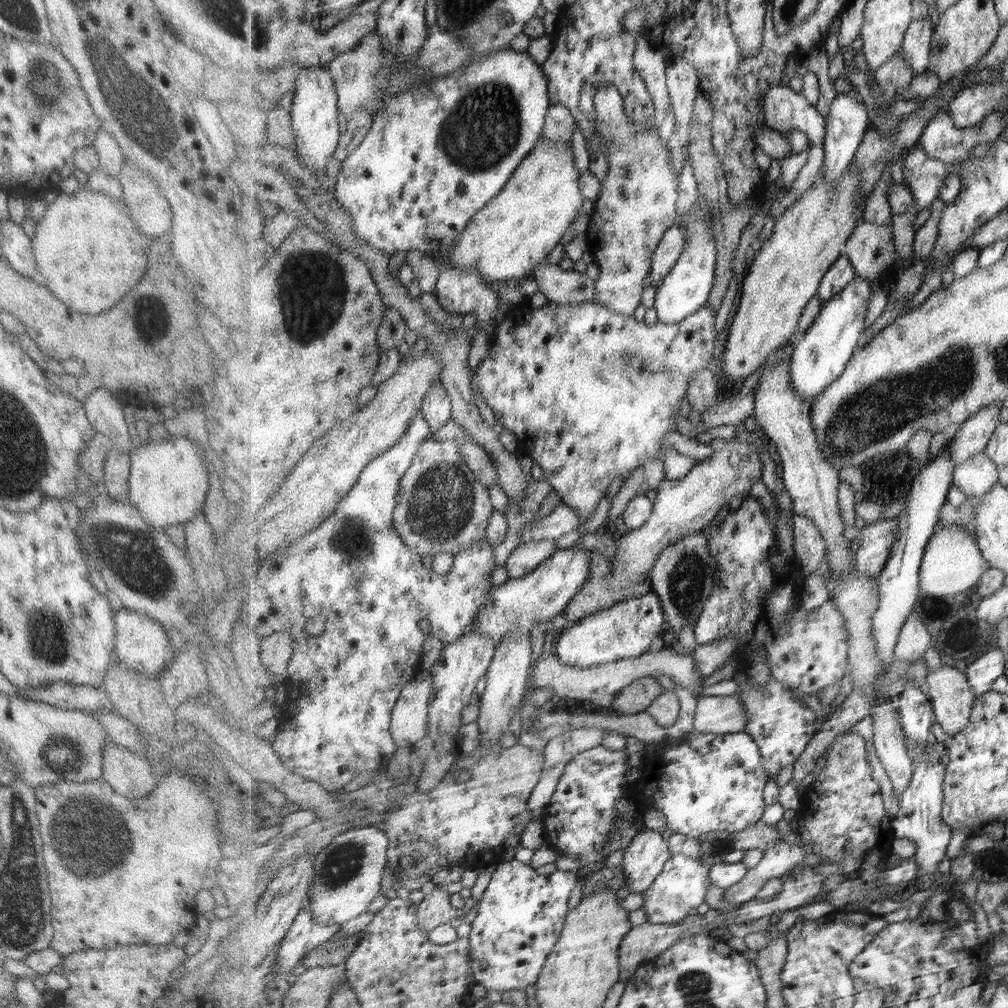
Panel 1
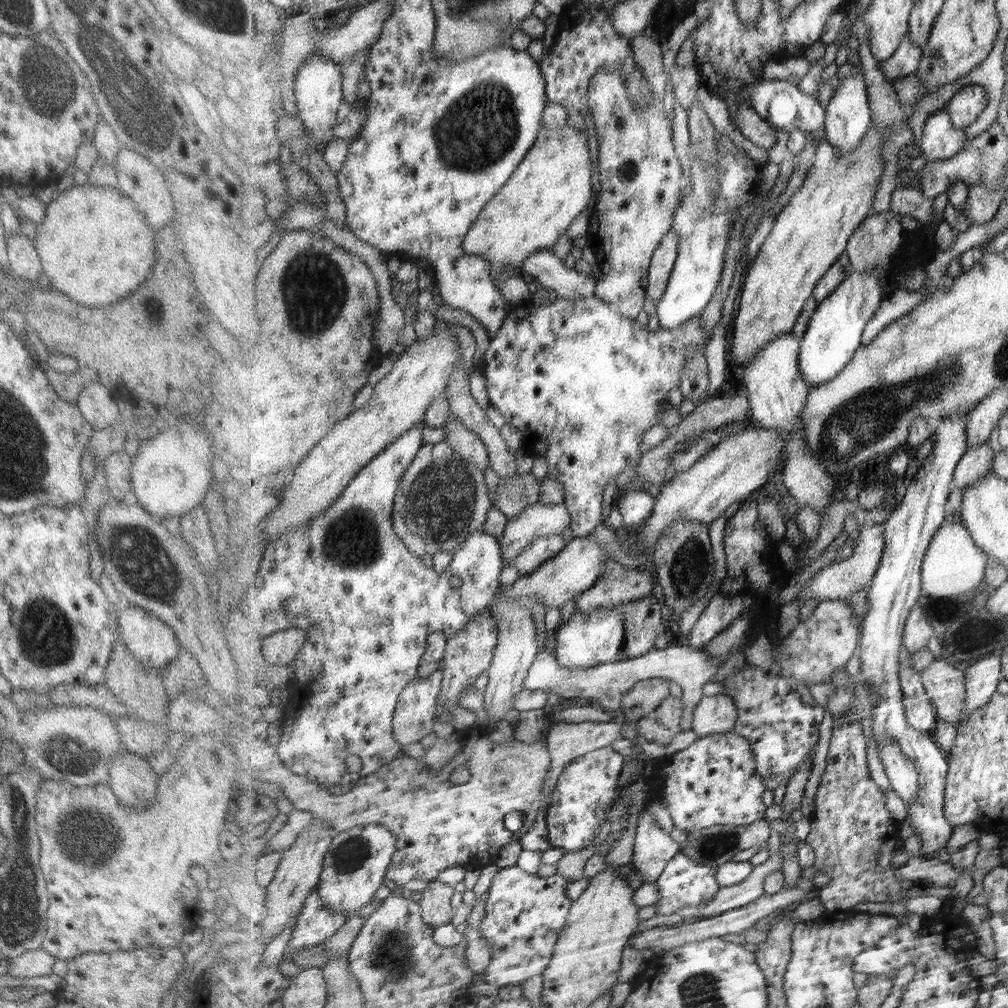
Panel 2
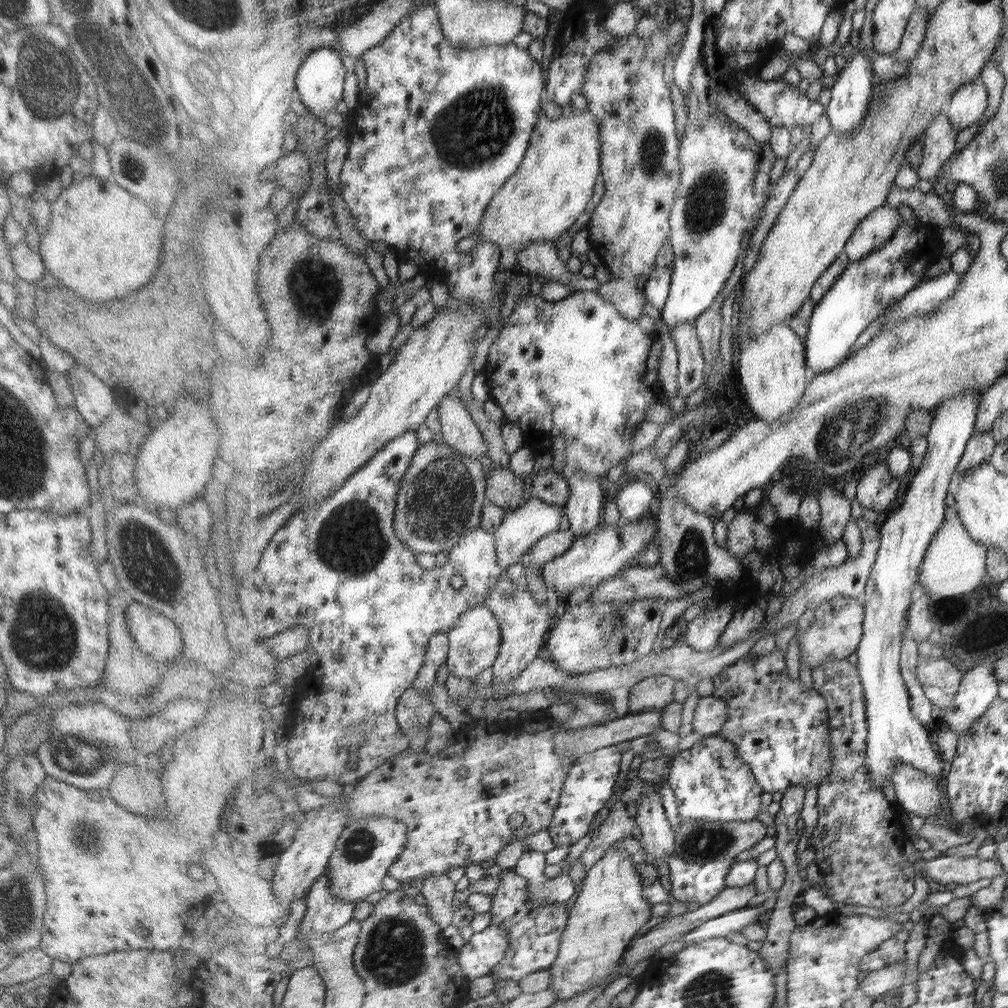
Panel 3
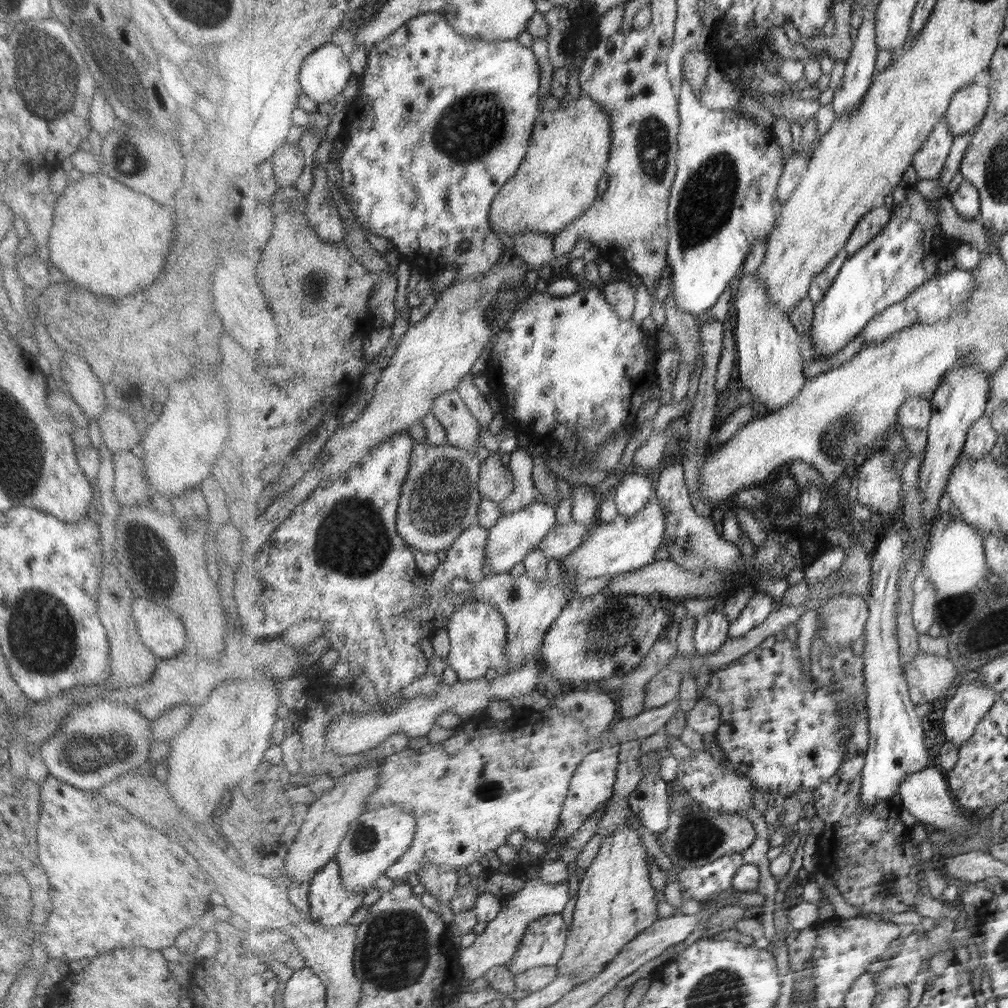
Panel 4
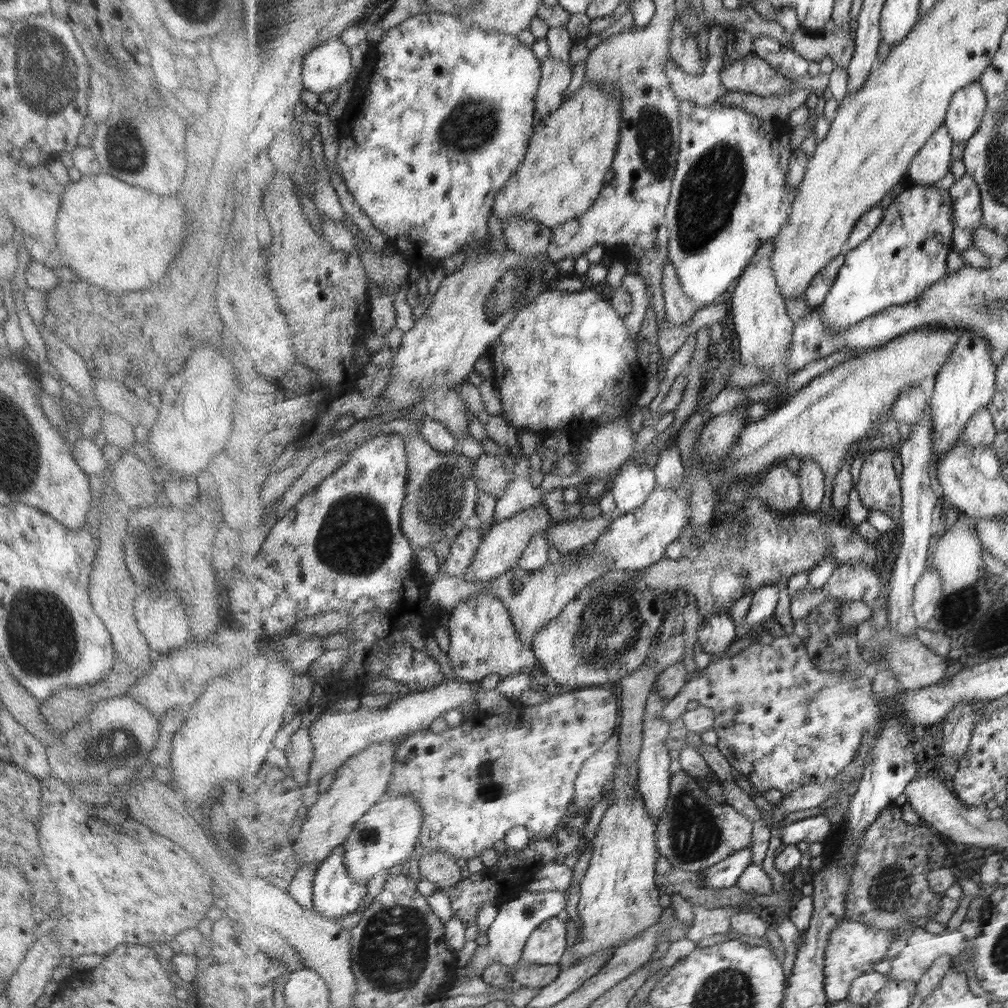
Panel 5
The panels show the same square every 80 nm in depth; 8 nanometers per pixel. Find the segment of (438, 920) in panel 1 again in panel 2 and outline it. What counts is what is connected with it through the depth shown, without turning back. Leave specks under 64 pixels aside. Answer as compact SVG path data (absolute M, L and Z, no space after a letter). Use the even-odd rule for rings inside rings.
M436 880L430 881L422 893L420 905L423 908L422 915L427 924L433 927L449 924L457 912L453 908L453 894L455 888Z

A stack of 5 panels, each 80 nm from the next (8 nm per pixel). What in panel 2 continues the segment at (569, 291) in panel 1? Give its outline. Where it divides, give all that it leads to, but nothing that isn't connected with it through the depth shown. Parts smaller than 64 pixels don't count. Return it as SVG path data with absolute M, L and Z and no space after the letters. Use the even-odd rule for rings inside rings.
M548 250L536 252L524 262L523 275L537 281L543 289L554 291L557 298L571 301L596 295L598 280L585 273L570 270Z

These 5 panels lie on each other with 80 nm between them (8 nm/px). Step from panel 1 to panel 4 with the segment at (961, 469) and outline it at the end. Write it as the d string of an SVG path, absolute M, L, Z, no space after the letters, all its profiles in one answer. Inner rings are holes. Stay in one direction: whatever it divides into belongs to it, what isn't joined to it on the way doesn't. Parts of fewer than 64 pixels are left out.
M983 416L983 419L975 422L974 427L969 431L963 457L967 459L979 459L992 454L997 444L999 433L993 428L992 417Z

